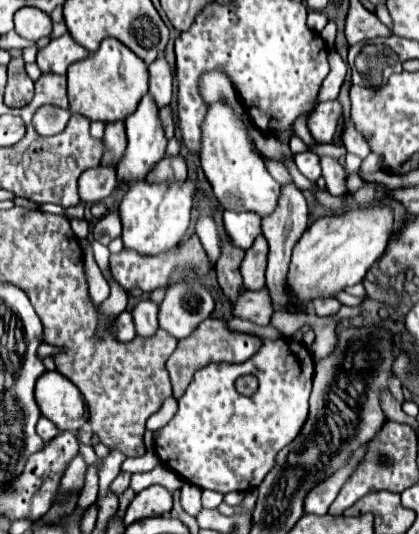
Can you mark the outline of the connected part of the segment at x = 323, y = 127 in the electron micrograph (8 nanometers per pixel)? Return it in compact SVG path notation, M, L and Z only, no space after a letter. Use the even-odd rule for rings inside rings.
M338 100L320 102L316 110L312 110L312 114L308 116L308 128L318 144L334 142L336 138L340 138L344 128L342 104Z

